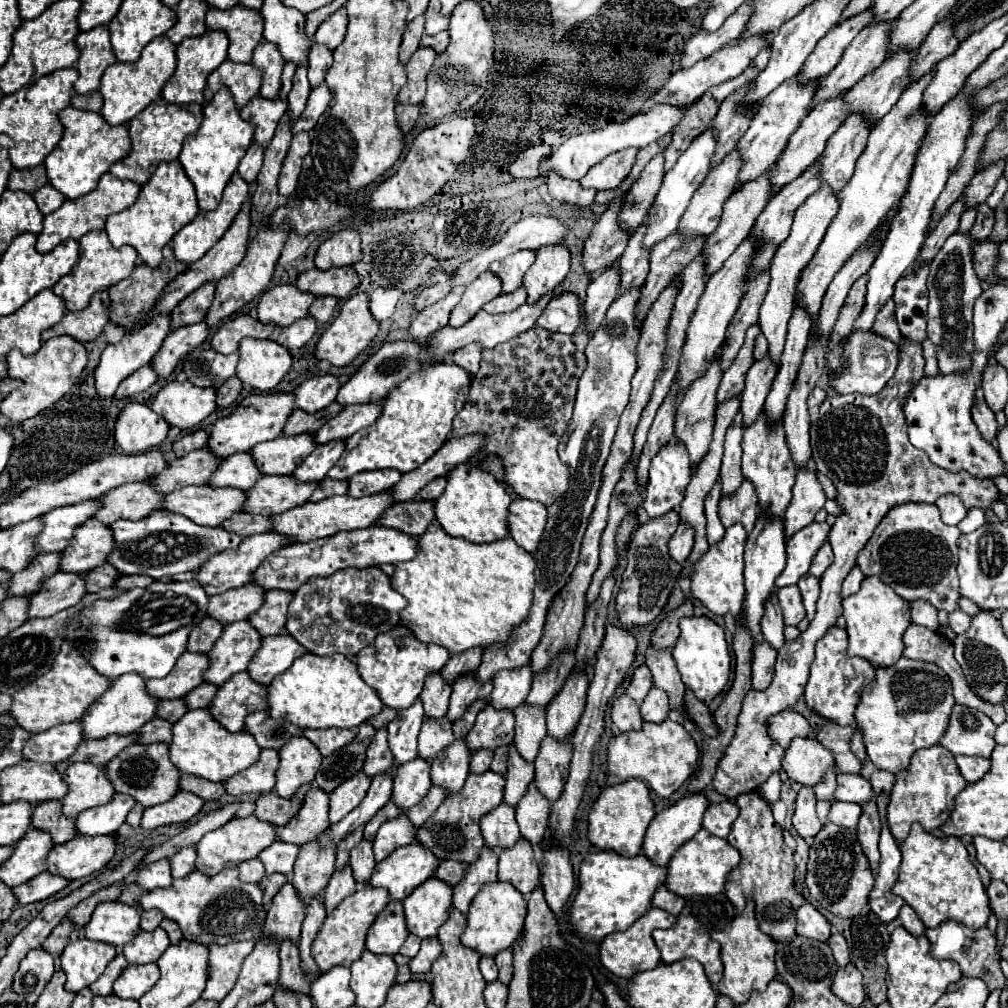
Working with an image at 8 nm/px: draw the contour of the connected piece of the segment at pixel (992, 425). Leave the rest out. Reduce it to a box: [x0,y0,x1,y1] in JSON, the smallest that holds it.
[972,401,998,443]

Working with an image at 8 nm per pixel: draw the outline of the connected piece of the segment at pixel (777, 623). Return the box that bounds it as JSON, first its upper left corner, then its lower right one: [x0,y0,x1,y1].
[760,595,786,651]

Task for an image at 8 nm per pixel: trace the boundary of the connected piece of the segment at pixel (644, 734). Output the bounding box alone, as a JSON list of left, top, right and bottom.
[608,719,698,797]

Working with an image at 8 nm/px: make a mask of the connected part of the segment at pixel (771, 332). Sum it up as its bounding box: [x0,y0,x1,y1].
[760,187,838,365]

